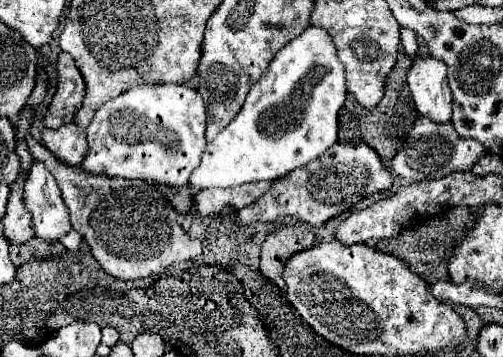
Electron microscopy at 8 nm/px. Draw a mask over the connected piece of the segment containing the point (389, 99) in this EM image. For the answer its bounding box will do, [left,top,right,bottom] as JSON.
[339,50,417,164]

